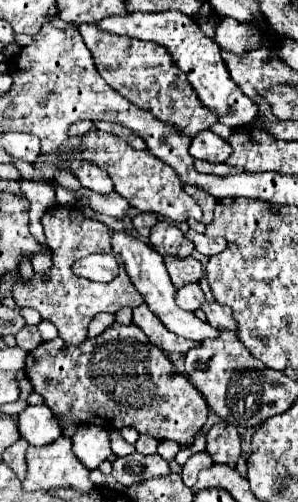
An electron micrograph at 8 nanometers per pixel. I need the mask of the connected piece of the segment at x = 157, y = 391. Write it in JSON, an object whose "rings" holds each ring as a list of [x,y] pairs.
{"rings":[[[113,323],[99,337],[85,339],[79,345],[67,345],[65,341],[51,339],[43,341],[39,347],[27,353],[25,375],[33,385],[33,391],[43,395],[47,407],[53,413],[63,415],[69,423],[81,425],[99,425],[103,429],[123,429],[133,427],[139,433],[151,435],[159,441],[175,441],[179,445],[191,445],[195,433],[207,421],[207,403],[201,393],[171,365],[161,349],[155,349],[143,335],[137,325],[119,325]]]}

